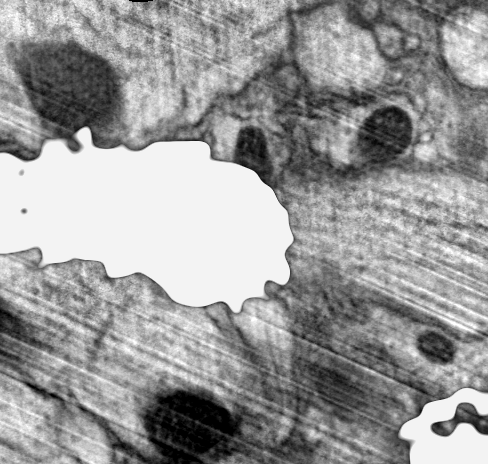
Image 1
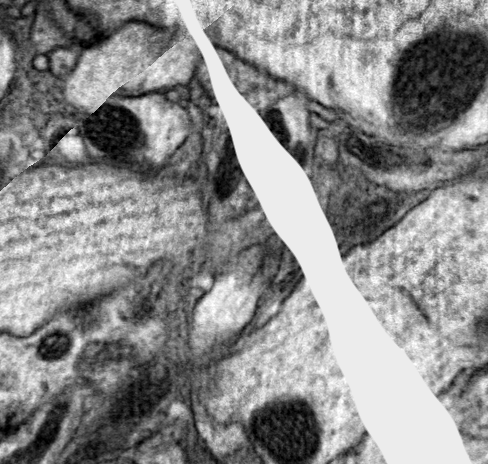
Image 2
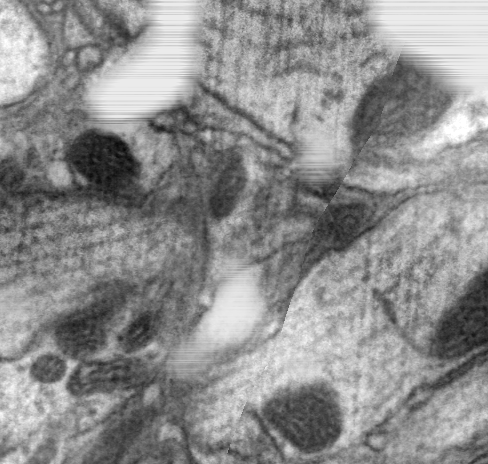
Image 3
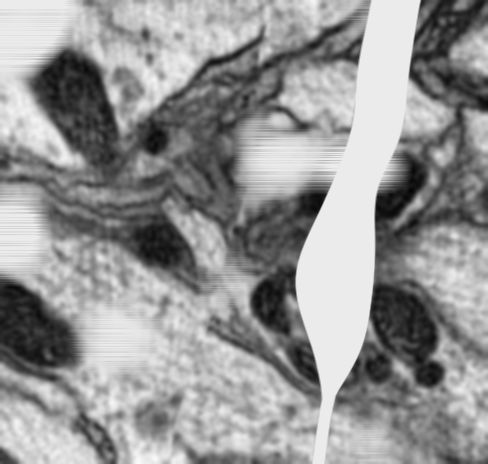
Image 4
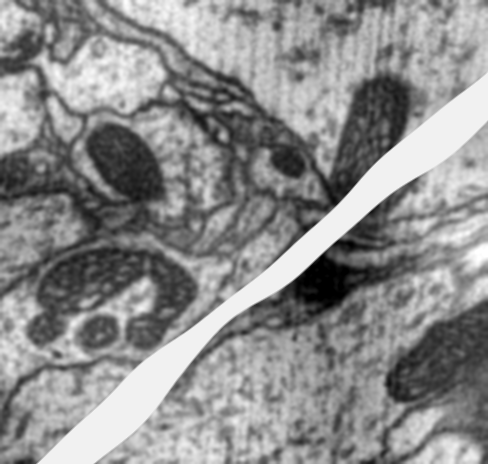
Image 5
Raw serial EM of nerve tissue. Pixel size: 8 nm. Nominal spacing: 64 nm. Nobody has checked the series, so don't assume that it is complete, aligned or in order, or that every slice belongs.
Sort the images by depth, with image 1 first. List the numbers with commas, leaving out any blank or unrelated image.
1, 2, 3, 4, 5

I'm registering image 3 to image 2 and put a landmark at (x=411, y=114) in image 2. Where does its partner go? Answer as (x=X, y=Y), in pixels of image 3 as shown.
(x=390, y=114)

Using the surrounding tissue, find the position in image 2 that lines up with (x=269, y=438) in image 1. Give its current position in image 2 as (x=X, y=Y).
(x=217, y=435)

